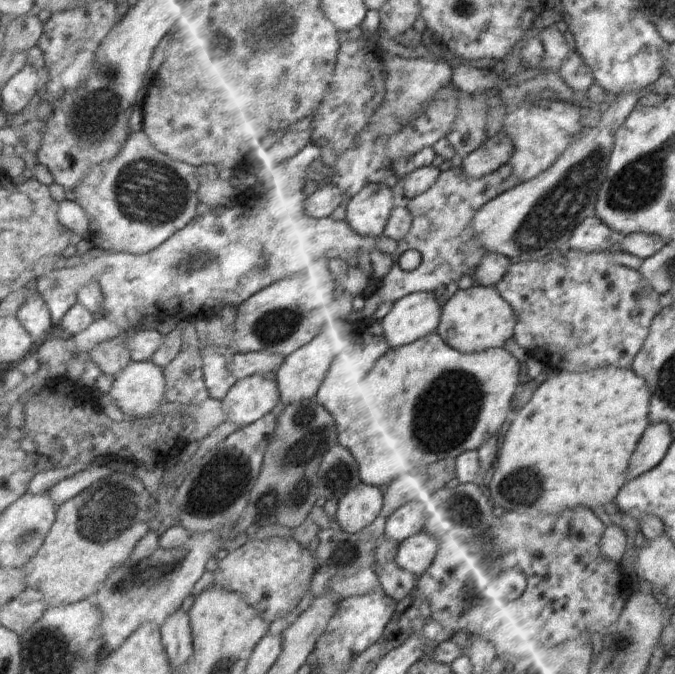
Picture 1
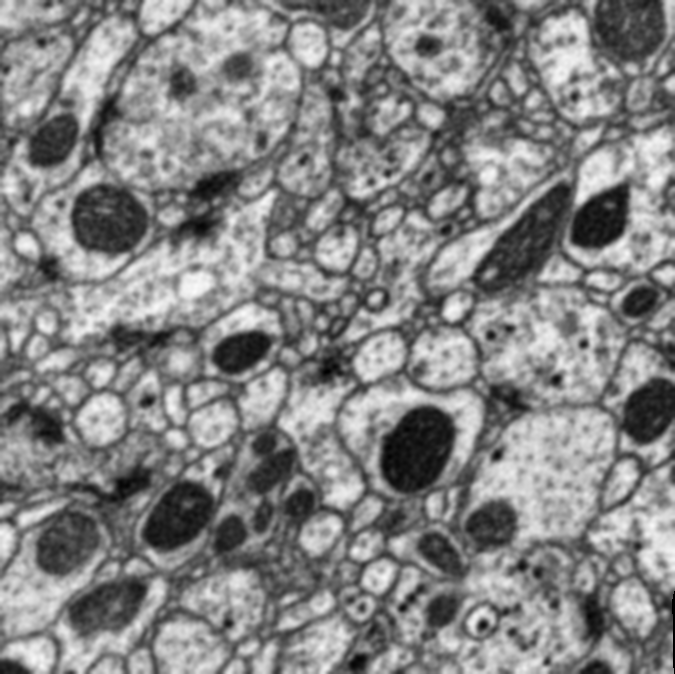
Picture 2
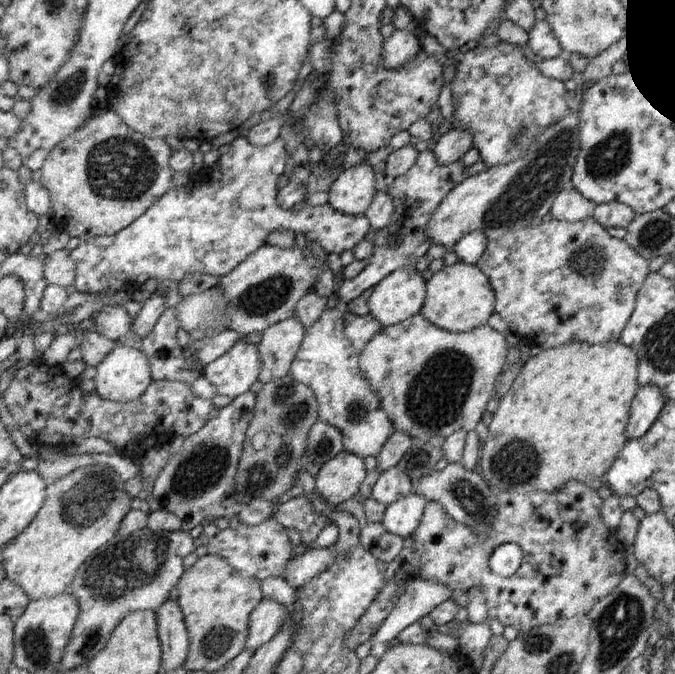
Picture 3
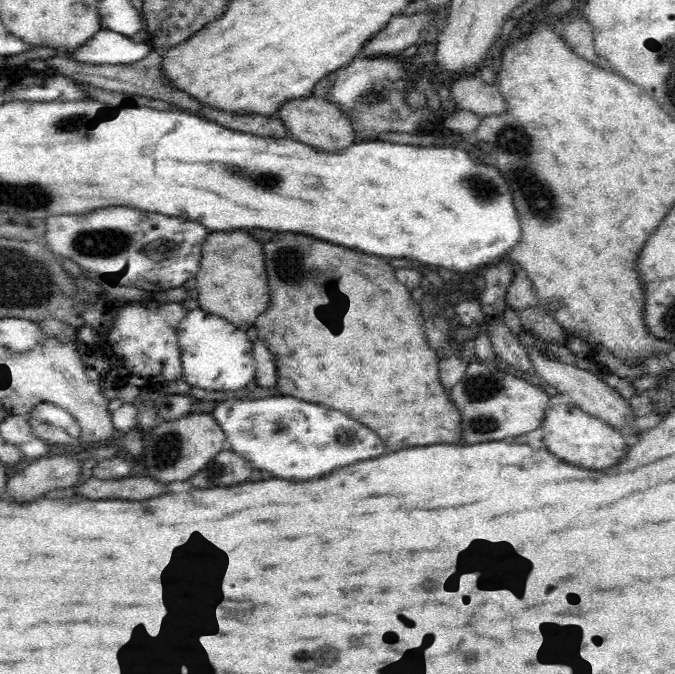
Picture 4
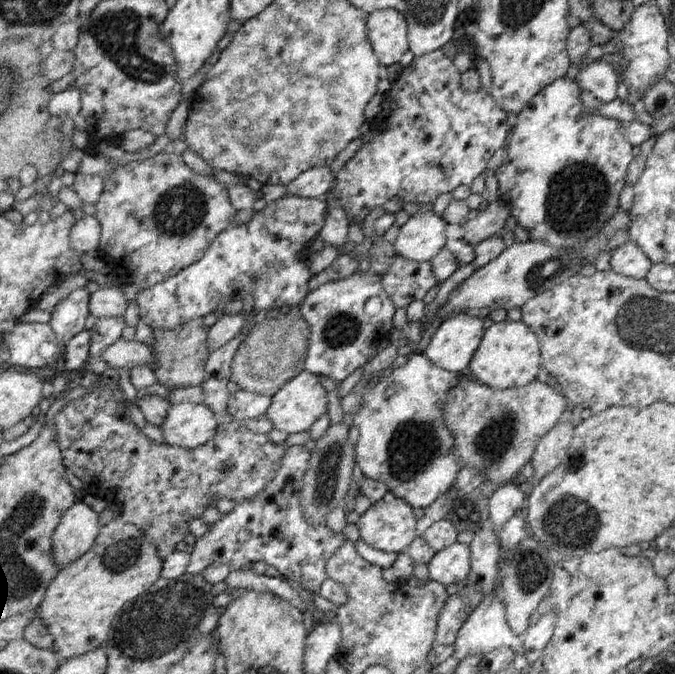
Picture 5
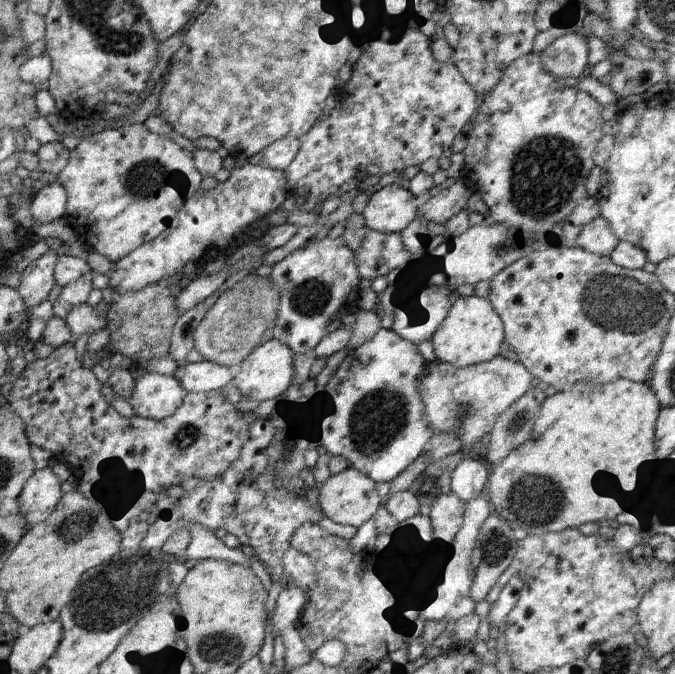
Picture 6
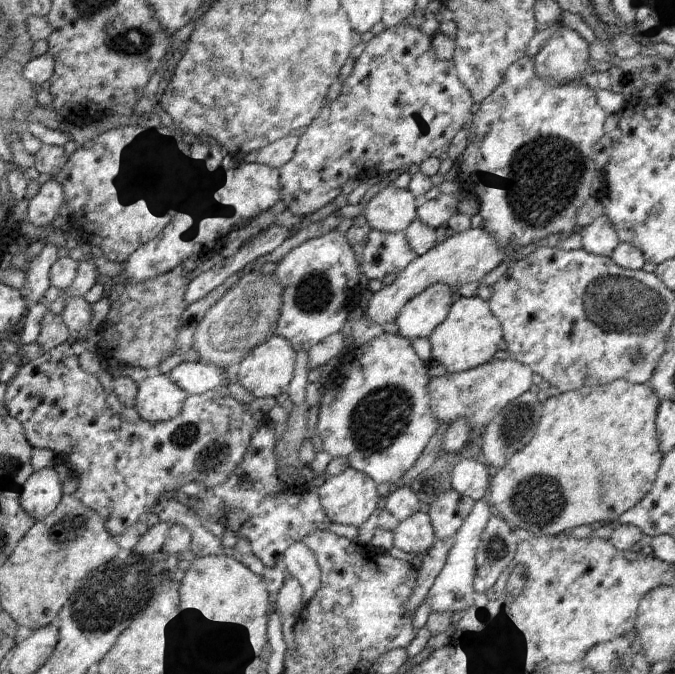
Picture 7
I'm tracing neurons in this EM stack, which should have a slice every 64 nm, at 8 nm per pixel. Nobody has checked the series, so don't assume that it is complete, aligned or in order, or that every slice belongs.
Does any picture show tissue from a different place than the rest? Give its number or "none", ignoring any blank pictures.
4

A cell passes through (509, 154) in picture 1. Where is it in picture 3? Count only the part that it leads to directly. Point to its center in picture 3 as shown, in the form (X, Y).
(451, 148)

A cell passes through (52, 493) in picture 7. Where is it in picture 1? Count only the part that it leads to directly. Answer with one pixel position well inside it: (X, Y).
(20, 535)

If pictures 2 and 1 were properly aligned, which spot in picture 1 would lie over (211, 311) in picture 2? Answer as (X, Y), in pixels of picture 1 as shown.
(253, 284)

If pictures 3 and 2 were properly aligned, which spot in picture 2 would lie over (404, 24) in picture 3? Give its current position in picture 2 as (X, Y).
(397, 83)

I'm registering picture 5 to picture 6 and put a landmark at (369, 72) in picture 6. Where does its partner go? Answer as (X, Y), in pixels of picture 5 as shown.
(400, 99)

